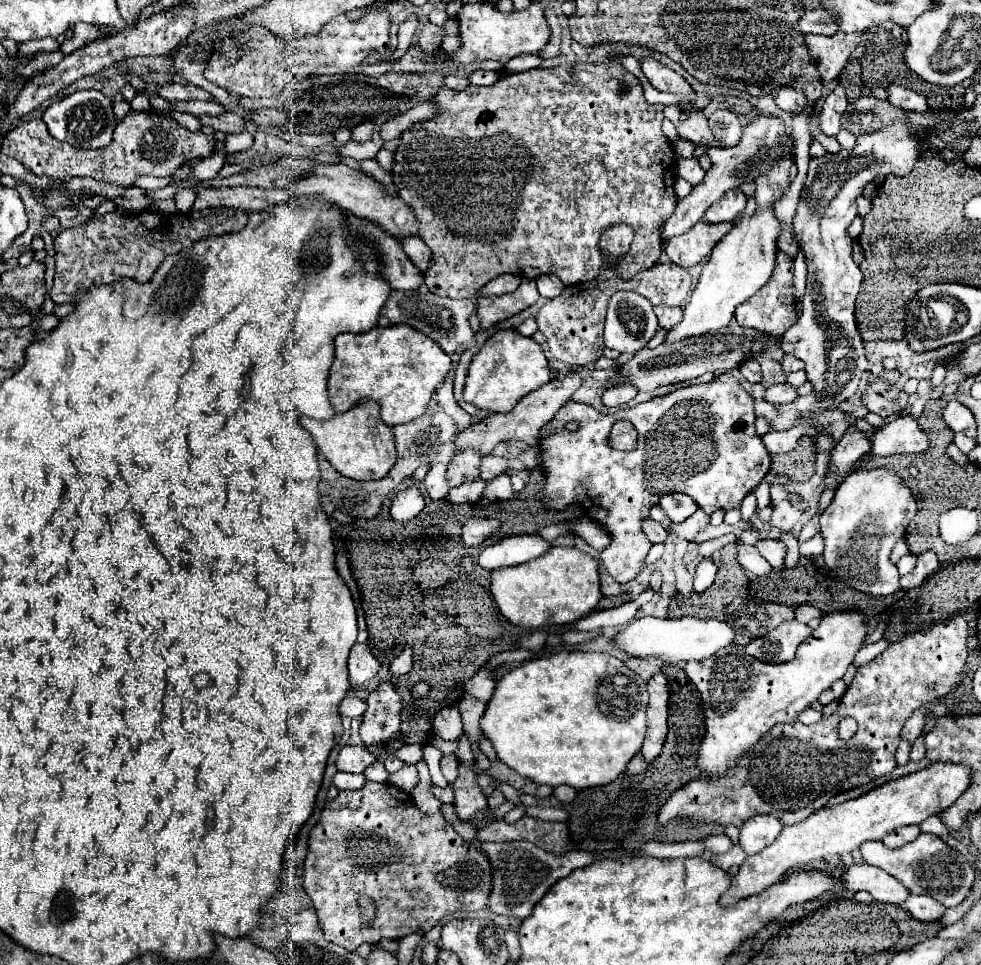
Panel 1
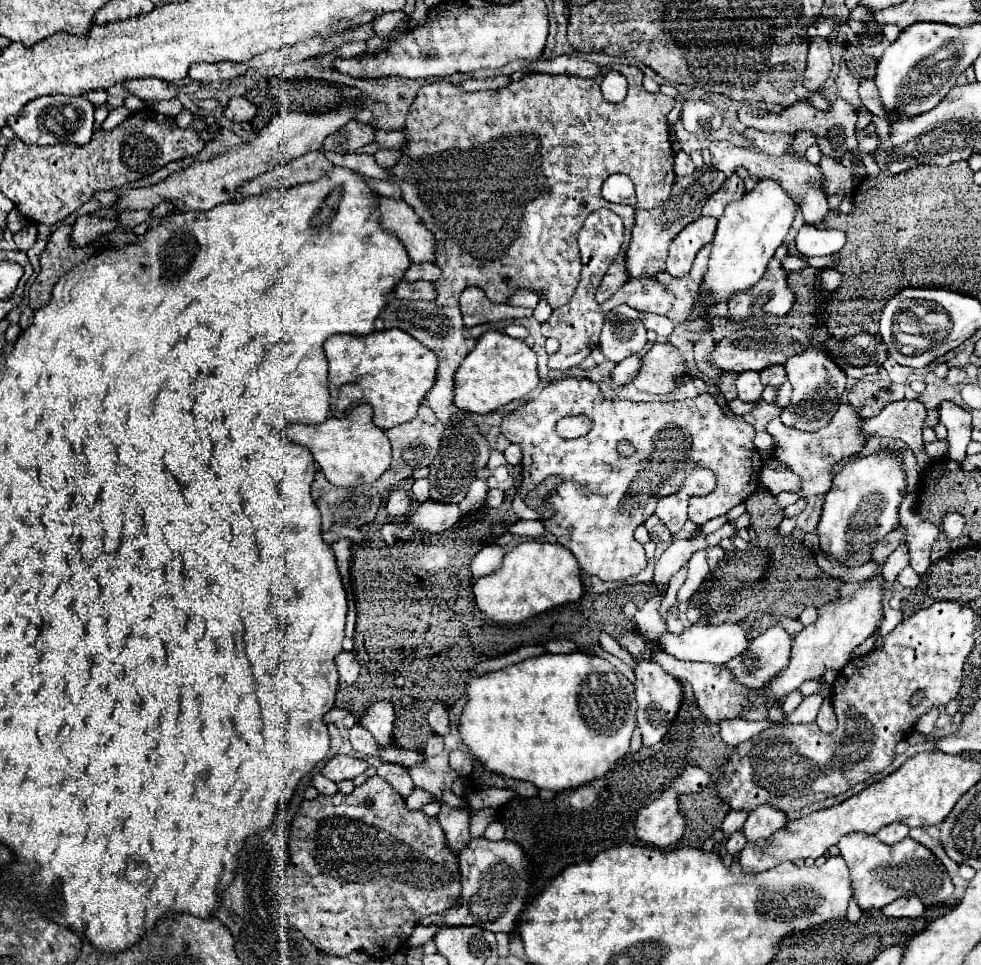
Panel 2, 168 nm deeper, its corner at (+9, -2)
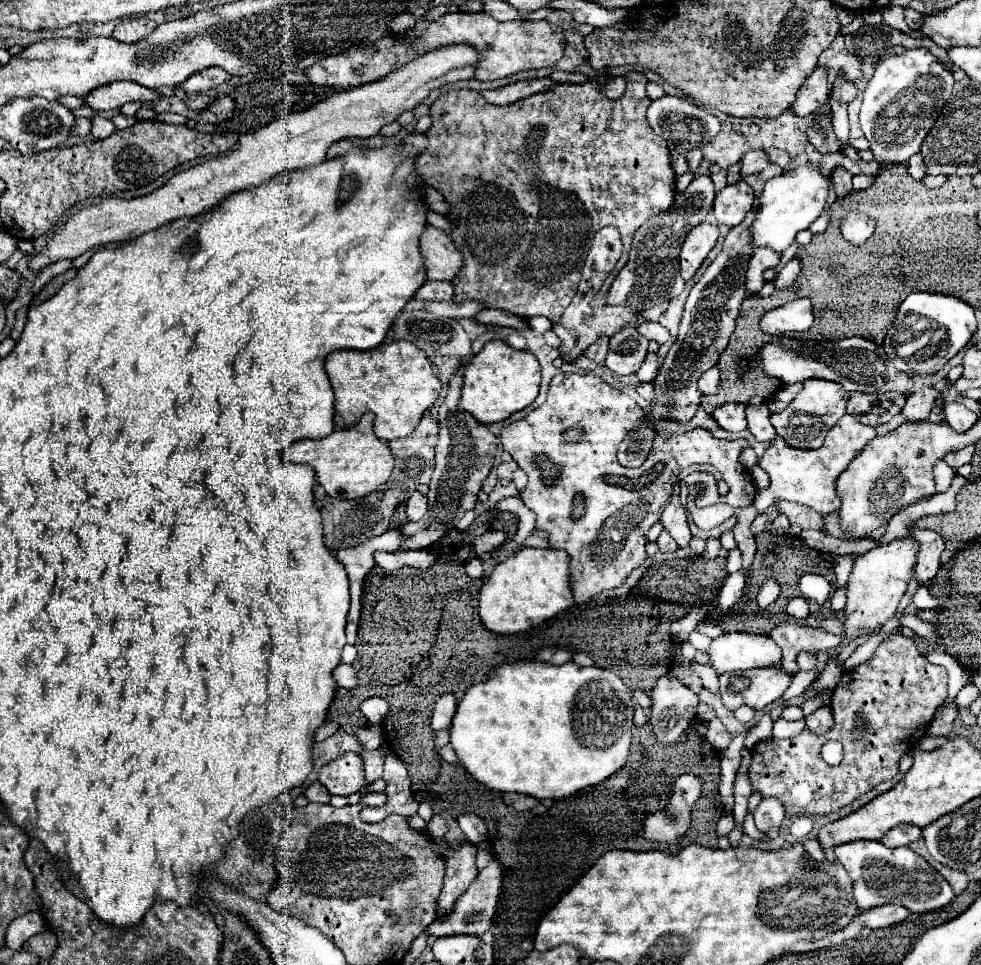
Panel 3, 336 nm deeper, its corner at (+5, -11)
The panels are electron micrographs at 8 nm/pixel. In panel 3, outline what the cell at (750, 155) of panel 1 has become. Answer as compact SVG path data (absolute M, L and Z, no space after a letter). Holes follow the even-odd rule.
M696 177L686 191L678 193L674 199L674 205L664 211L662 215L650 217L634 235L632 241L632 249L630 249L630 257L626 267L616 275L610 291L608 291L608 305L626 305L640 313L674 299L676 295L680 295L686 287L684 279L678 273L678 255L680 255L680 247L684 243L684 237L688 235L688 231L692 227L696 227L698 223L702 223L710 209L712 209L712 201L714 201L714 183L708 177Z

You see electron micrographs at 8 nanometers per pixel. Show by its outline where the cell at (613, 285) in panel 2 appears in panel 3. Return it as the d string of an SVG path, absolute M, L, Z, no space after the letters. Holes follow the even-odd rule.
M640 71L626 73L626 81L628 81L626 93L616 101L606 99L600 91L604 87L606 79L608 77L604 75L604 77L594 77L584 85L560 83L560 85L554 85L554 89L550 89L550 91L530 95L530 97L520 99L520 101L506 105L506 107L498 107L498 105L488 103L478 91L472 91L472 89L448 91L448 93L442 93L434 101L434 105L430 107L432 127L426 131L426 137L430 143L422 151L422 155L418 157L416 167L418 167L418 173L422 175L424 183L428 183L436 191L440 191L444 195L444 199L450 203L448 217L450 217L452 227L454 227L450 237L454 239L458 251L462 251L462 255L464 255L464 267L456 275L456 279L452 281L454 283L454 301L460 303L466 299L474 299L474 301L484 303L488 309L502 309L502 311L508 311L508 313L518 315L522 319L534 317L534 315L544 315L552 323L558 323L564 309L570 305L572 297L578 291L580 269L582 269L586 253L590 249L592 235L596 231L600 231L602 225L614 225L620 231L624 248L615 269L621 269L625 265L624 262L628 260L632 237L634 237L636 229L640 225L644 225L652 215L666 211L674 203L674 179L676 179L676 175L674 175L672 165L670 165L668 143L664 143L662 137L654 135L654 131L650 131L650 125L646 123L646 107L650 105L650 99L646 95L648 79Z

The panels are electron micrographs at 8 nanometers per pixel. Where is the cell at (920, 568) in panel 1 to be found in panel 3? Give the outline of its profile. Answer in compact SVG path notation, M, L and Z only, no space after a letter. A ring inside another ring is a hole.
M912 529L912 531L914 531L914 537L918 537L918 543L920 543L916 579L920 583L926 583L940 569L940 553L944 551L944 541L934 531L924 531L924 529Z

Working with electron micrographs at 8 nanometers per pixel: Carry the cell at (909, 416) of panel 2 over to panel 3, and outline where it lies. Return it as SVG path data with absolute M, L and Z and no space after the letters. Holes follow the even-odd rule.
M922 387L920 391L908 395L908 401L902 409L902 413L906 415L908 421L916 421L916 419L926 419L938 399L938 391L934 387Z

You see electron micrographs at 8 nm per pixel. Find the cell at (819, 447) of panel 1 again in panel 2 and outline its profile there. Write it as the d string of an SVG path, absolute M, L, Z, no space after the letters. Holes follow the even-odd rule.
M842 404L838 408L838 412L834 414L834 418L830 420L828 426L820 428L818 432L802 432L790 426L784 426L780 422L780 418L774 418L766 430L774 436L776 444L772 450L772 456L776 456L782 464L786 464L794 474L798 474L802 478L802 490L800 494L790 494L790 492L782 492L777 497L778 506L784 508L792 502L796 502L800 496L814 496L814 494L826 494L830 490L832 478L830 478L830 468L832 464L836 464L838 460L856 454L862 450L862 446L866 444L866 440L862 438L862 434L858 434L858 422L862 418L858 414L854 414L854 408L850 404Z

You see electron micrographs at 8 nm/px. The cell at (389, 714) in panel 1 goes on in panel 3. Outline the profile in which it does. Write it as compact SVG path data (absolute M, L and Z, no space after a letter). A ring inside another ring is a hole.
M376 749L370 752L361 751L366 775L366 785L360 789L362 795L370 793L368 787L370 787L376 779L380 779L380 775L382 775L382 751L384 751L384 749Z

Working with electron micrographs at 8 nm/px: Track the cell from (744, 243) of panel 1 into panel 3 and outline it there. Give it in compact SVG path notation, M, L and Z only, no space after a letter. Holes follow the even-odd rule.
M806 163L796 169L788 169L782 175L770 179L762 191L760 207L756 211L754 223L752 223L752 243L754 247L774 247L776 251L786 251L796 233L802 229L808 229L814 219L820 217L820 213L826 207L828 197L828 185L830 185L832 173L822 173L818 165Z

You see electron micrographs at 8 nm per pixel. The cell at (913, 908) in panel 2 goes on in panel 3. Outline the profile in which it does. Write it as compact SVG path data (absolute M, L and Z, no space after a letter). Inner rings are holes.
M892 903L870 907L866 911L858 911L844 929L840 929L840 931L830 933L828 937L824 937L822 939L822 947L842 945L848 939L858 939L860 931L864 927L870 927L870 929L890 927L890 925L896 925L896 923L904 921L906 917L910 917L910 911L906 907L902 907L902 905L892 905Z

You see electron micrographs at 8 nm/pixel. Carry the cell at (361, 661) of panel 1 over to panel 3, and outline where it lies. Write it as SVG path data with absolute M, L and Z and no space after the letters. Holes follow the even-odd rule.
M340 663L334 671L332 671L332 677L336 679L336 683L344 689L354 689L358 679L356 679L356 673L352 669L352 665L346 665L346 663Z

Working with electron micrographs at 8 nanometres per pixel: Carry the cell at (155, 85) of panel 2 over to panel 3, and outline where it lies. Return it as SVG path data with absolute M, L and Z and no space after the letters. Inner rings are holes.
M114 81L90 91L90 95L84 97L84 105L94 111L108 111L108 109L120 109L128 101L148 103L156 99L162 99L162 97L158 97L156 91L150 91L138 83Z

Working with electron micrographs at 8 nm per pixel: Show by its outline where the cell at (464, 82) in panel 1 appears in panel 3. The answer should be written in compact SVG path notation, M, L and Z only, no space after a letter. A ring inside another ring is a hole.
M546 77L546 79L530 79L530 81L518 81L512 85L506 85L502 89L494 89L494 91L482 91L484 99L488 103L494 105L512 105L524 97L530 97L534 93L542 93L548 91L552 85L556 85L554 79Z

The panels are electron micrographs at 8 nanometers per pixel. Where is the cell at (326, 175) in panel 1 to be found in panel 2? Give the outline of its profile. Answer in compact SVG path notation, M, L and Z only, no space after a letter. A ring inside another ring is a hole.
M378 196L378 210L382 216L380 226L402 242L412 262L434 260L434 238L406 202Z

